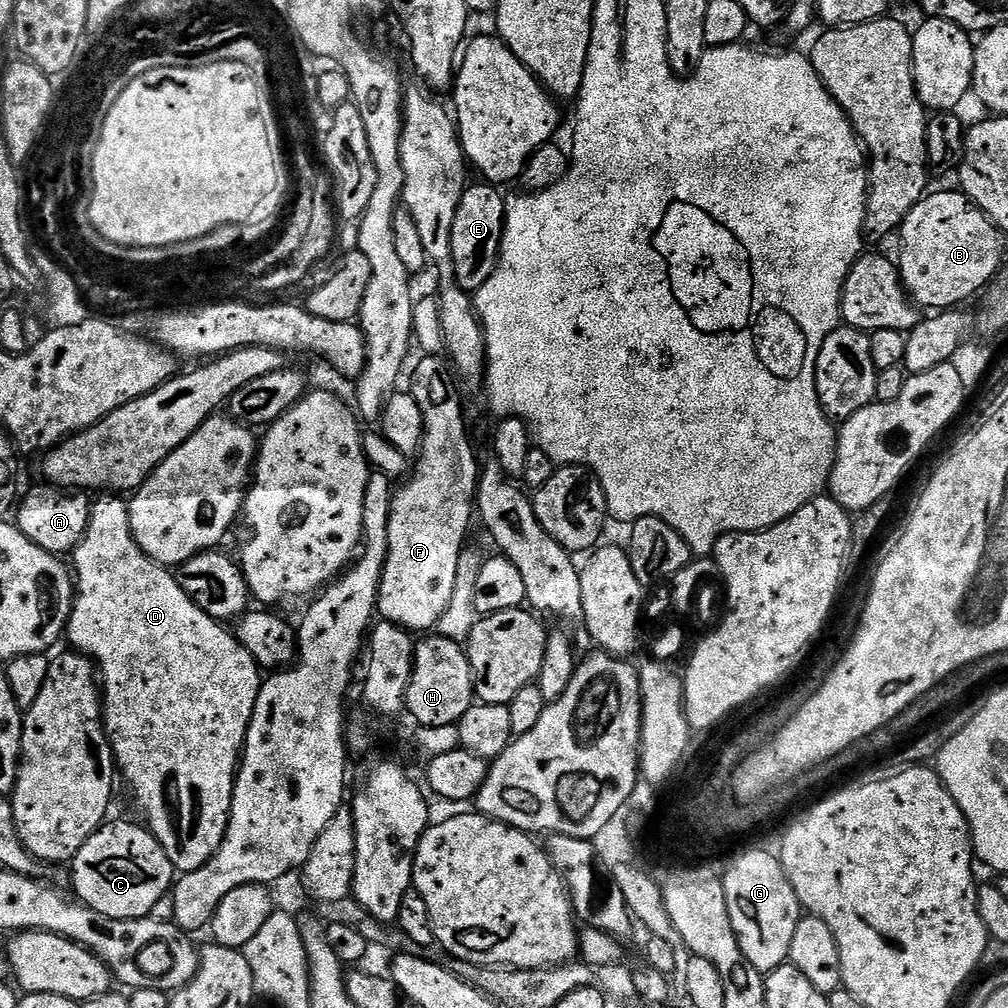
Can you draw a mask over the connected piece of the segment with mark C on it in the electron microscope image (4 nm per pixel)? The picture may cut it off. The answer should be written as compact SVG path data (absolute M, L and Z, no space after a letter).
M105 823L84 843L70 861L72 888L79 903L110 918L143 920L151 917L160 899L169 895L174 869L164 847L147 827L136 824Z

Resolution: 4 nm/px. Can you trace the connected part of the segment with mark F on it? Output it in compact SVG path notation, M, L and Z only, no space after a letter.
M428 356L425 360L418 361L412 372L410 391L414 402L418 402L418 410L422 410L424 437L410 475L406 482L397 487L401 488L397 490L392 505L387 509L390 526L386 534L390 538L390 546L380 579L380 593L376 599L380 620L388 620L413 634L431 633L442 614L446 614L450 598L454 598L458 558L466 546L467 540L464 539L468 536L468 527L471 526L472 520L474 524L476 485L480 482L482 471L482 464L476 461L476 452L472 449L471 438L468 437L468 424L464 421L464 408L460 405L461 389L454 379L453 369L441 360L436 356Z

